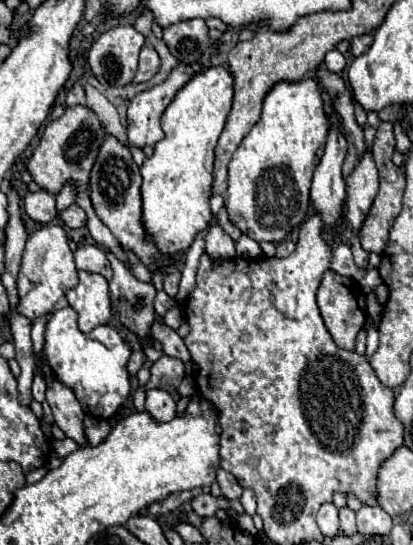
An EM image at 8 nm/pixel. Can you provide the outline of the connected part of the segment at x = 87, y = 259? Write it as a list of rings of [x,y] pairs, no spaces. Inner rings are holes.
[[[80,246],[74,252],[74,262],[78,270],[86,270],[86,272],[98,272],[102,274],[106,280],[112,278],[112,270],[110,270],[110,262],[104,254],[102,248],[98,246]]]

